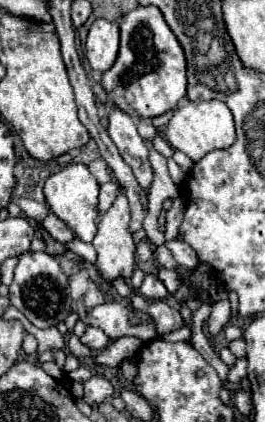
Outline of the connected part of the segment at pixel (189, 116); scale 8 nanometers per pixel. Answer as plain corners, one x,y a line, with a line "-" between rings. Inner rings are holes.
184,99
178,107
170,123
166,125
166,141
186,153
194,163
200,161
206,153
214,149
228,149
236,141
234,133
234,117
232,111
222,101
188,101

